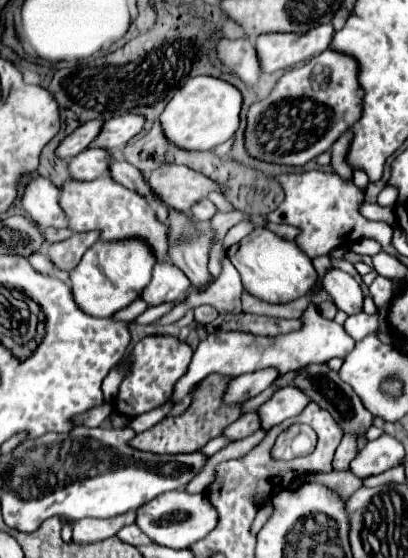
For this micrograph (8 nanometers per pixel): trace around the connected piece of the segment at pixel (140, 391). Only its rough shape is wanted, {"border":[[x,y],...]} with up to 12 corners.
{"border":[[145,336],[111,402],[135,418],[173,400],[193,350]]}

